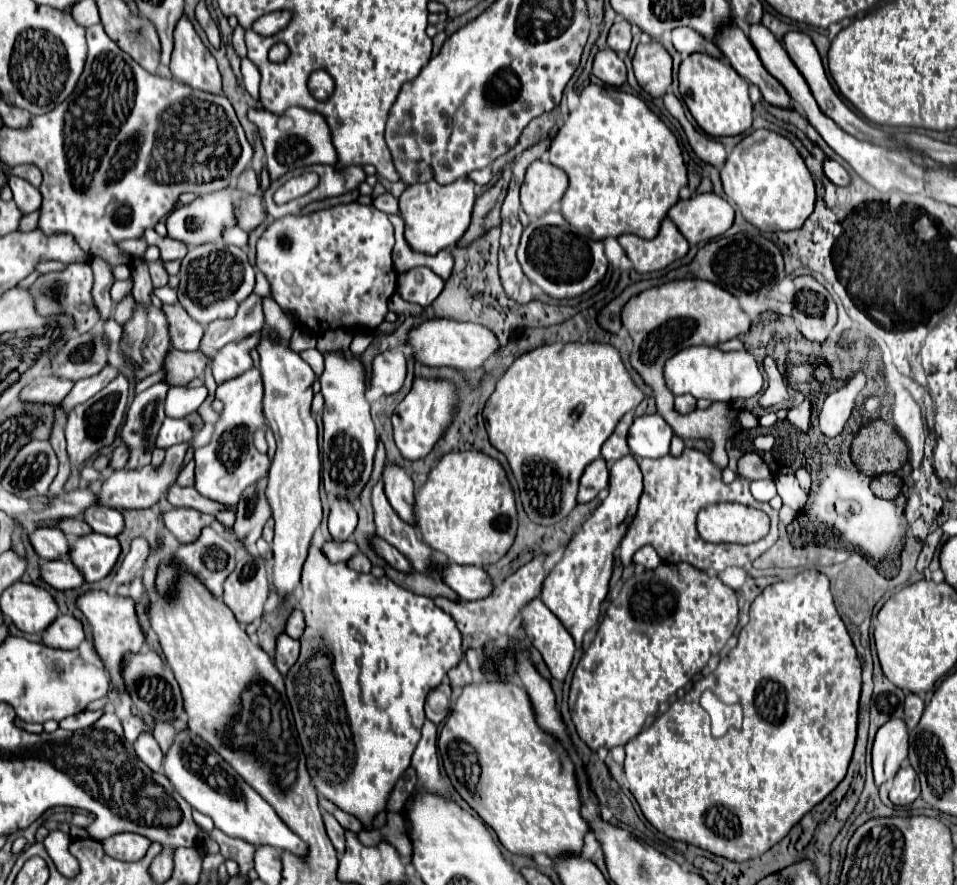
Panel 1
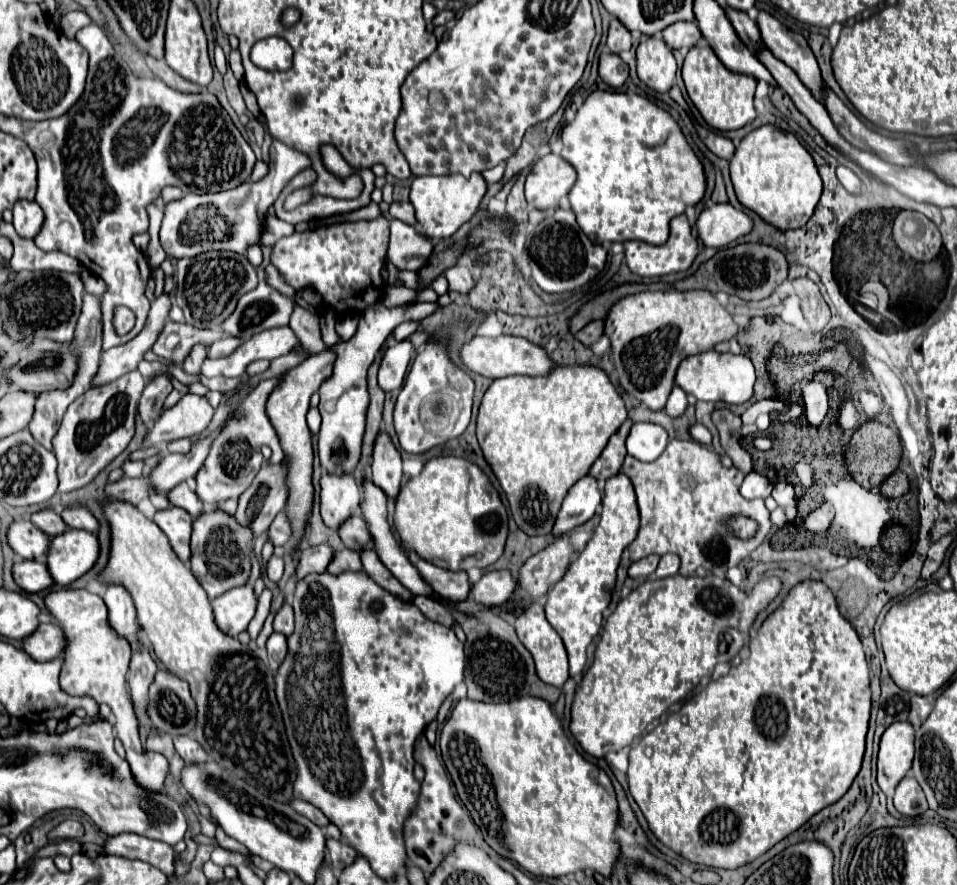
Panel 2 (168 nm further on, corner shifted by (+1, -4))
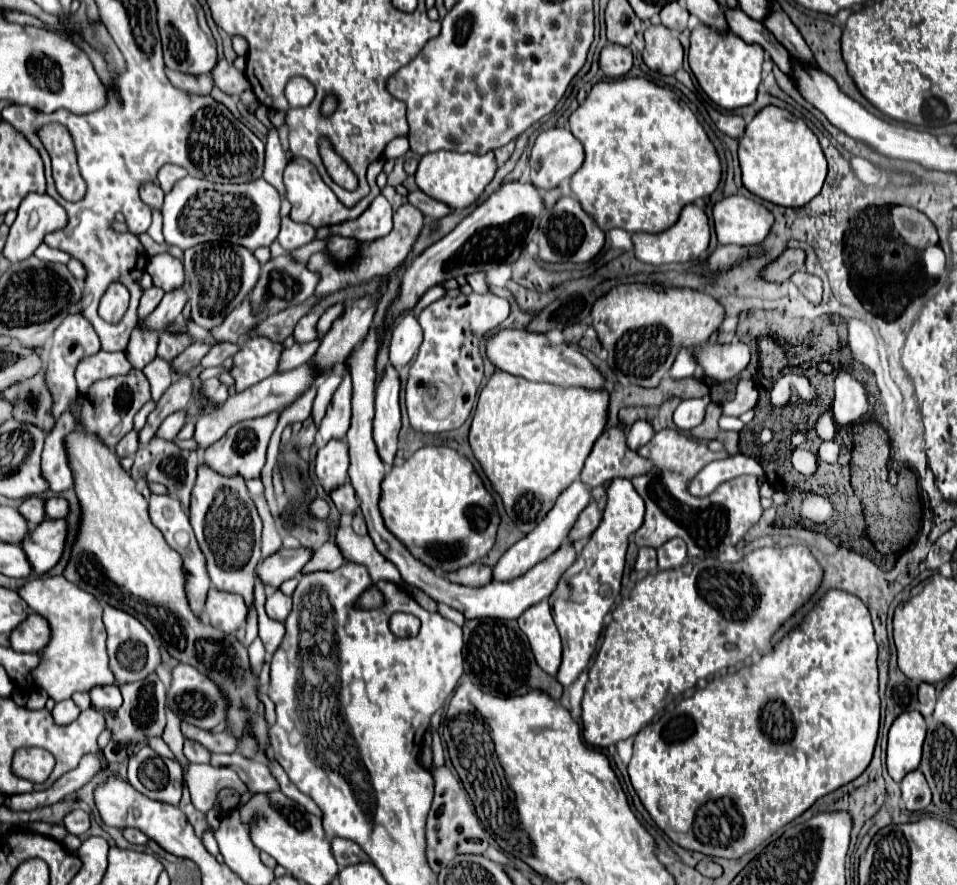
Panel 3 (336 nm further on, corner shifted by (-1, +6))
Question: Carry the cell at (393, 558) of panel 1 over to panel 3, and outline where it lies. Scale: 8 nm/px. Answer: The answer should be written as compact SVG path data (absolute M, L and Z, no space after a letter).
M350 482L344 484L344 486L340 486L340 490L334 490L334 492L330 494L330 498L332 498L332 502L336 504L336 508L338 508L340 514L350 514L350 516L354 516L354 514L360 510L360 504L358 504L358 500L356 500L356 496L354 496L354 490L352 490Z

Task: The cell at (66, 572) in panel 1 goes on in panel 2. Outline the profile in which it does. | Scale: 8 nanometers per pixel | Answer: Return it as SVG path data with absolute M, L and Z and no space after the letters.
M34 560L14 562L12 578L26 592L40 592L40 590L46 590L54 584L46 564L40 564L40 562L34 562Z

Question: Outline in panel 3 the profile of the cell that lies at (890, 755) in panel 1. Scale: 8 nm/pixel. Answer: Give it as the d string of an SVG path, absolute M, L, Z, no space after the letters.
M920 712L900 714L888 732L886 768L894 782L900 782L908 772L916 770L922 756L926 722Z

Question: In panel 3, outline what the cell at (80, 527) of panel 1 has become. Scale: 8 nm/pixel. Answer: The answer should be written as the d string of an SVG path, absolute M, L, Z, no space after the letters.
M30 496L22 502L20 506L20 514L24 514L24 518L28 520L30 528L36 528L38 524L42 524L46 520L46 510L44 510L44 498L40 496Z

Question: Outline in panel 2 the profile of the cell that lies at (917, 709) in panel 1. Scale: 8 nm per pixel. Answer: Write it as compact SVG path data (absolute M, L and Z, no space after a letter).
M912 696L912 708L910 708L910 724L918 730L922 722L930 716L932 712L932 700L928 696Z

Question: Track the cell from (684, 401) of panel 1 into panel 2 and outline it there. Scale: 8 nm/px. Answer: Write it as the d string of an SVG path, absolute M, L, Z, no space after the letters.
M674 384L672 392L670 392L670 396L668 396L668 402L666 402L666 412L676 418L676 416L684 414L686 406L688 406L688 402L686 402L686 392L682 392L682 388L678 388L678 386Z

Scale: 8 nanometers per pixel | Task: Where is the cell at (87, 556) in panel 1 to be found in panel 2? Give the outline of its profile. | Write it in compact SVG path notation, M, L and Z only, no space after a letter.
M66 530L64 536L54 536L50 540L46 566L50 568L52 580L58 586L68 586L70 582L74 582L82 574L86 574L94 566L96 558L98 558L98 538L92 532L86 532L86 530Z

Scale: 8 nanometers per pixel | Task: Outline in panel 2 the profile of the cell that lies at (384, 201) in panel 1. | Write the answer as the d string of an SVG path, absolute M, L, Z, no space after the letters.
M392 202L390 214L394 218L406 222L406 224L412 224L412 226L416 224L416 220L414 220L414 206L410 202Z

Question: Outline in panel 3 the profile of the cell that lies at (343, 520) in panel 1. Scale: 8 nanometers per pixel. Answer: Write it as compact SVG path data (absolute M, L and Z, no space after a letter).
M328 442L318 450L316 476L326 494L348 482L348 444Z

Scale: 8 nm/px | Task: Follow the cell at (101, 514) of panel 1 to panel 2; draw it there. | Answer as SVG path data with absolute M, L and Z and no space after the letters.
M66 508L66 510L62 510L60 516L68 528L82 528L88 532L98 530L96 518L86 508Z

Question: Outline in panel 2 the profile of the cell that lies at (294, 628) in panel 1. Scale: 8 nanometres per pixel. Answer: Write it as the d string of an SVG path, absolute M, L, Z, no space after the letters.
M284 604L278 614L274 616L274 632L280 632L284 636L290 636L294 630L294 612L290 604Z

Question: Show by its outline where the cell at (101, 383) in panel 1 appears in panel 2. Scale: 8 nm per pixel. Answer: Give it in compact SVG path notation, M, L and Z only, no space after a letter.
M162 294L152 302L148 320L138 336L134 336L130 342L110 348L108 352L102 352L102 362L98 368L98 374L92 382L92 386L102 386L108 384L110 380L118 380L126 372L136 370L138 362L144 360L144 354L154 346L158 340L164 324L168 322L168 312L170 312L172 300Z

